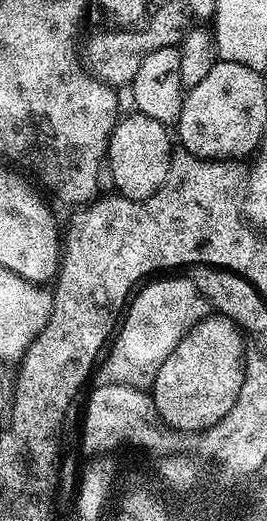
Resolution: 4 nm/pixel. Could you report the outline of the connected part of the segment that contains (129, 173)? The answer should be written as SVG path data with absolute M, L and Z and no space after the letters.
M138 113L124 114L116 123L107 146L105 163L113 171L115 191L127 199L148 199L161 189L169 173L173 144L167 136L168 128Z

